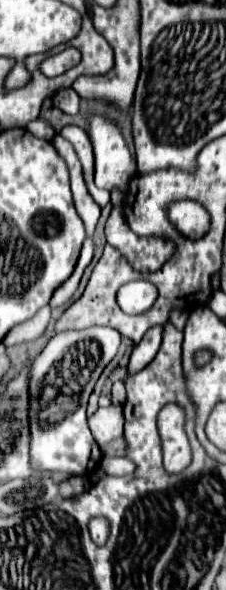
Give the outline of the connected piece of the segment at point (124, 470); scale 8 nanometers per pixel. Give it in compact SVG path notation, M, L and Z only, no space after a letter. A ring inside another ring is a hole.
M102 459L100 467L108 473L108 475L116 475L116 477L124 477L124 475L132 475L136 471L136 465L130 459Z

